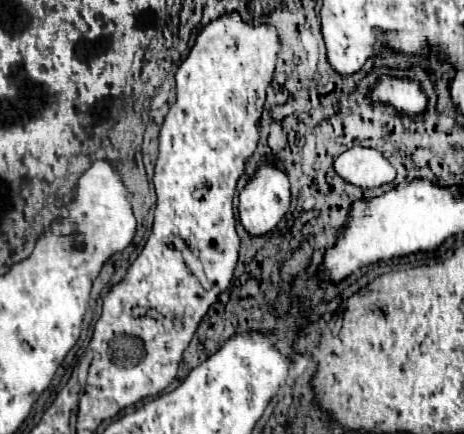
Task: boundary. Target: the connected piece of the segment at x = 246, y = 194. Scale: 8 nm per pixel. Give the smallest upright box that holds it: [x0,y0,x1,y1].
[239,164,291,236]

